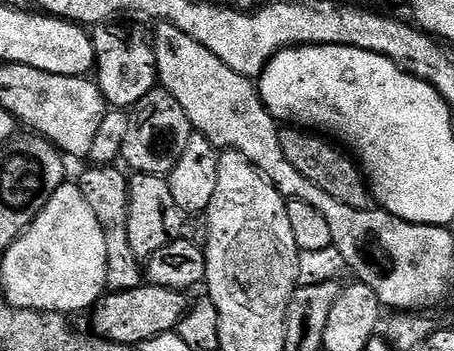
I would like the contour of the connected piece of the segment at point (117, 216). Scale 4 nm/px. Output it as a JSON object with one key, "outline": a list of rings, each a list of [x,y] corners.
{"outline":[[[90,165],[82,175],[82,191],[86,194],[86,203],[94,210],[98,223],[102,226],[102,239],[106,242],[106,283],[111,292],[130,291],[133,287],[143,282],[144,273],[140,268],[139,256],[132,253],[132,247],[128,245],[128,233],[126,221],[128,218],[128,198],[126,199],[126,175],[125,170],[117,171],[114,165]]]}

